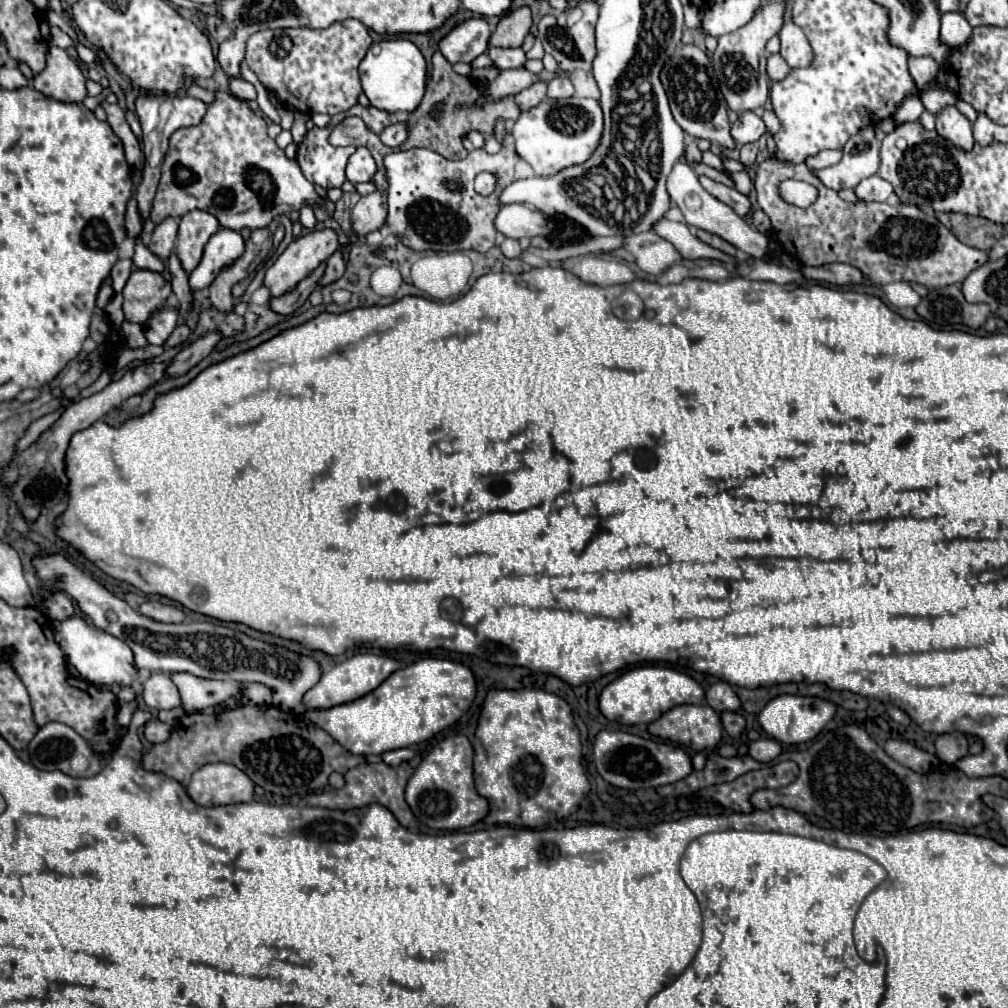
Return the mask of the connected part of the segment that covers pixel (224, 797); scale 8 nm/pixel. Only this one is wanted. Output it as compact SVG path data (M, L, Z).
M209 763L197 769L187 795L203 807L253 801L253 781L229 763Z

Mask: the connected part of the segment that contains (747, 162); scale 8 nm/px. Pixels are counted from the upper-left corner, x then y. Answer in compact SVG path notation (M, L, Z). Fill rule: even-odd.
M747 143L741 147L741 163L745 165L745 171L749 171L755 165L757 159L757 143Z

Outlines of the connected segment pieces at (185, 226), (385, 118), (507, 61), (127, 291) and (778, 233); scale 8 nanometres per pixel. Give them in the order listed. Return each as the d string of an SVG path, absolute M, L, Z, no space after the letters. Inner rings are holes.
M189 211L181 217L179 221L179 235L177 235L177 245L175 245L175 253L185 269L185 273L191 273L201 257L203 257L203 249L209 241L209 237L219 229L219 221L215 215L207 213L207 211Z
M355 105L355 107L351 107L349 111L335 115L331 125L341 123L341 119L347 119L349 115L353 115L353 117L361 117L361 119L365 121L365 125L367 125L373 133L377 133L377 135L379 135L385 127L397 123L397 115L391 115L391 113L387 113L387 111L379 111L379 109L375 109L375 107L367 109L367 107L363 107L363 105Z
M489 47L491 59L499 69L521 69L527 63L527 55L523 49L499 49Z
M133 271L123 289L123 311L131 323L145 325L171 295L171 283L153 271Z
M767 159L757 167L757 177L755 177L755 191L757 191L757 203L759 207L767 213L767 217L773 223L773 237L781 243L783 251L801 259L803 265L811 265L811 267L821 267L825 263L849 263L857 269L861 269L865 273L865 277L869 281L873 281L875 285L887 285L893 281L911 281L911 283L919 283L925 285L929 289L937 289L937 287L947 287L953 283L961 283L971 271L975 271L977 267L985 265L989 261L989 253L987 251L977 251L975 247L969 247L965 243L961 243L937 217L921 211L915 205L897 205L891 207L887 203L847 203L843 201L837 191L827 189L809 167L805 167L805 163L799 165L783 165L775 159ZM783 179L801 179L805 183L811 183L817 187L819 197L817 201L807 207L795 207L785 203L779 197L779 183Z

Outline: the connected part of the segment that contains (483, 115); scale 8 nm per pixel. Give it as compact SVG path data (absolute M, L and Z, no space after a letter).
M435 51L433 55L433 75L427 81L427 91L421 101L421 105L409 113L409 139L399 149L411 149L411 147L425 147L431 151L437 151L449 161L459 161L467 153L463 149L463 137L469 131L481 131L483 135L489 135L495 131L497 119L503 119L507 123L515 123L517 115L521 115L519 107L515 105L513 97L507 97L503 101L487 103L483 109L475 109L473 101L481 93L481 85L477 85L471 77L461 77L453 71L451 63L441 55L441 51Z

